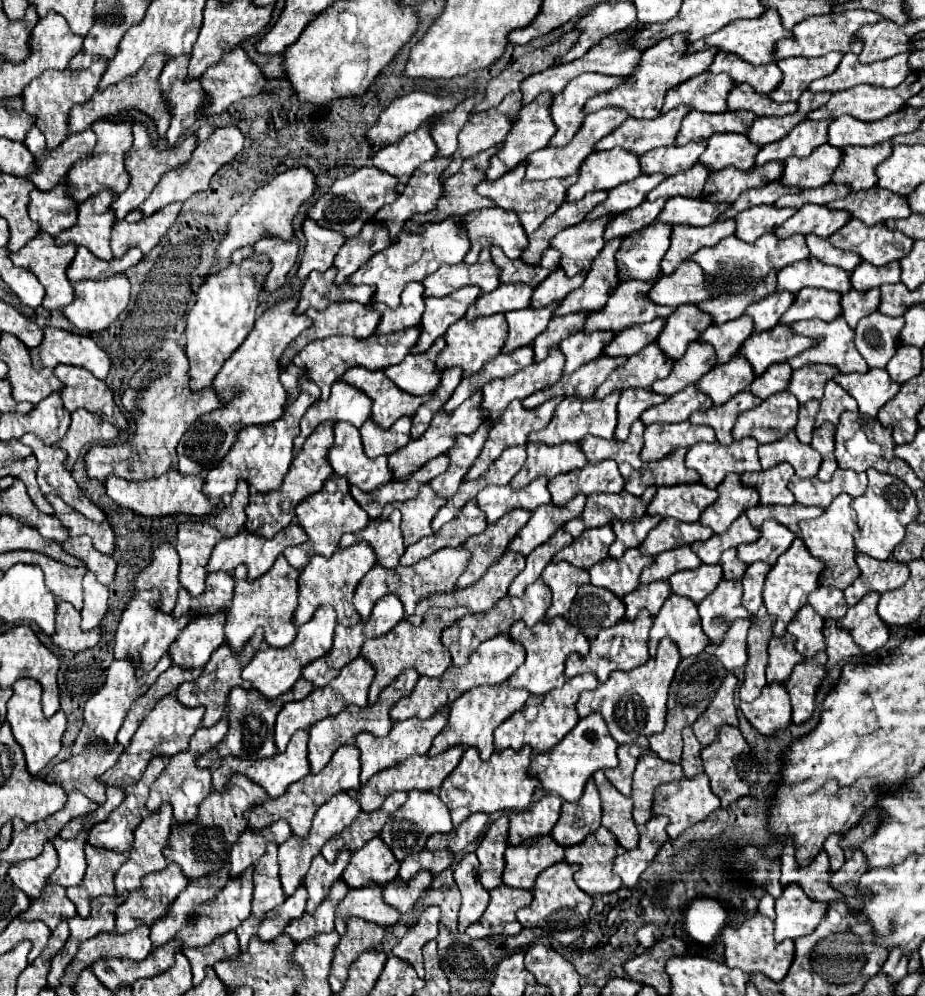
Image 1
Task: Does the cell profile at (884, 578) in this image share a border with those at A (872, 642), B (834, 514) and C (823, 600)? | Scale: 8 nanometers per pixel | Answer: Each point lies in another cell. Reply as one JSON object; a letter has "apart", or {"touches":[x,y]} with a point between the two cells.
{"A":{"touches":[864,595]},"B":{"touches":[857,565]},"C":{"touches":[845,599]}}

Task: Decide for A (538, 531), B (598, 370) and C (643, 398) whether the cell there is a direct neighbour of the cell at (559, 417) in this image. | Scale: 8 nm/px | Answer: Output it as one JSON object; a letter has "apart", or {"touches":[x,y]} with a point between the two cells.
{"A":"apart","B":{"touches":[579,396]},"C":{"touches":[617,413]}}

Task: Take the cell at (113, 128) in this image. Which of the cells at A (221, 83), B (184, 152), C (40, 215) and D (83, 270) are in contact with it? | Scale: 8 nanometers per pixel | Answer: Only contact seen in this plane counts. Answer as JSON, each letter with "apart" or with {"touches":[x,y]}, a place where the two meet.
{"A":"apart","B":{"touches":[126,158]},"C":{"touches":[69,191]},"D":"apart"}

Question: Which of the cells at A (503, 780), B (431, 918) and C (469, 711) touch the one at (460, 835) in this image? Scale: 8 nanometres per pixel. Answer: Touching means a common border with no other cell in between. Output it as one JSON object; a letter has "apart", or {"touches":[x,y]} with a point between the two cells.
{"A":{"touches":[470,816]},"B":"apart","C":"apart"}

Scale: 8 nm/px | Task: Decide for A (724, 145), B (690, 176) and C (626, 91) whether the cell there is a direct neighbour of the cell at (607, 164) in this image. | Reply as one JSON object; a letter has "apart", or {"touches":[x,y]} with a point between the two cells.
{"A":"apart","B":"apart","C":"apart"}

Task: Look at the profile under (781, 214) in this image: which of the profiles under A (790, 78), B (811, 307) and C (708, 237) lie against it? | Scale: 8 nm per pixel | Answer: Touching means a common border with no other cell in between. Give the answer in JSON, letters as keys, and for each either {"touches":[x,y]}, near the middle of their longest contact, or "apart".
{"A":"apart","B":"apart","C":{"touches":[735,226]}}

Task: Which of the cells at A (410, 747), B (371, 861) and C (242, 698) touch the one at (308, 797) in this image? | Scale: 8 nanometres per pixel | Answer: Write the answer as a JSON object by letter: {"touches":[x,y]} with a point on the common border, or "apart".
{"A":{"touches":[359,760]},"B":"apart","C":"apart"}

